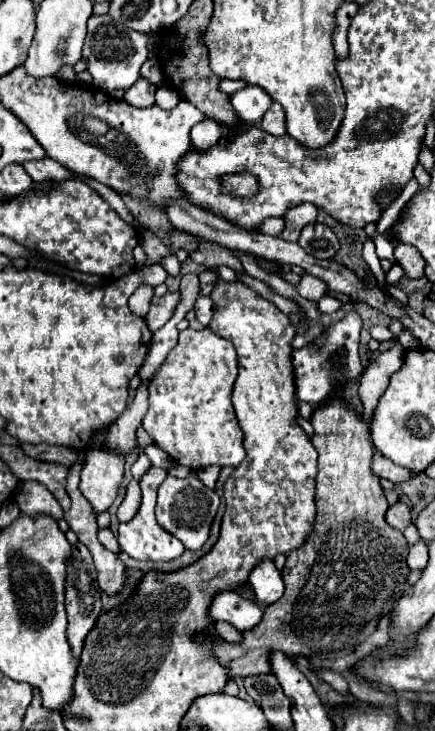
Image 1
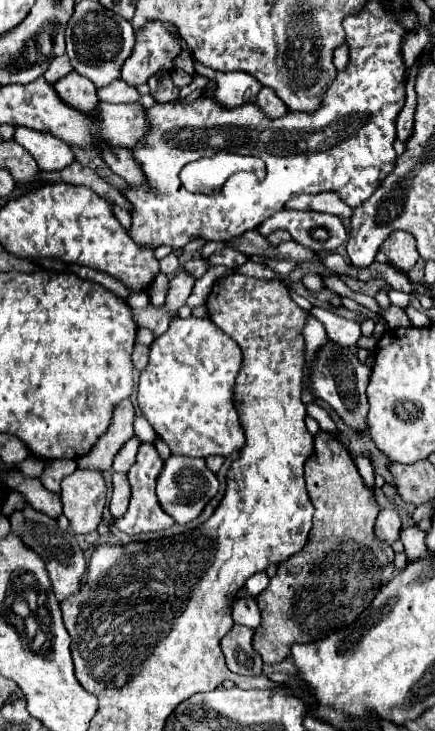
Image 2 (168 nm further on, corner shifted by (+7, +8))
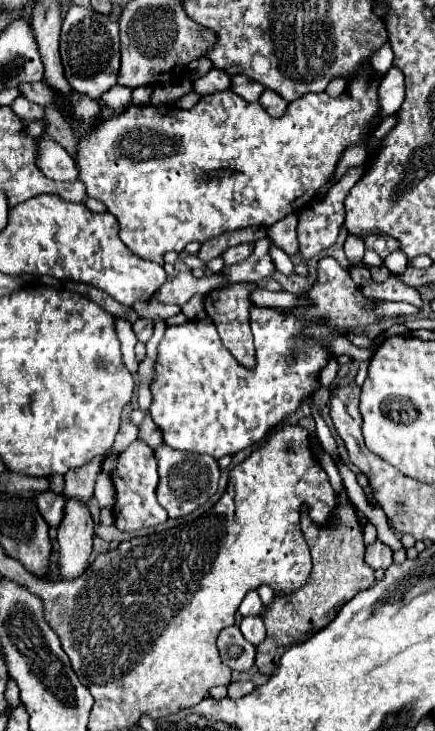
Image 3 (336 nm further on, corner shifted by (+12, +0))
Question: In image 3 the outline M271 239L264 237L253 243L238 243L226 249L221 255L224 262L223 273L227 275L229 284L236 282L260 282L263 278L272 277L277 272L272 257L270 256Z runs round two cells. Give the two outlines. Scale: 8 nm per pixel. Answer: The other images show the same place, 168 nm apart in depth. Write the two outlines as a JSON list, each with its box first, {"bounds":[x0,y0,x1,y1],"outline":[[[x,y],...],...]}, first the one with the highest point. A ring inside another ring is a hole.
[{"bounds":[223,237,277,284],"outline":[[[264,237],[253,242],[253,252],[243,262],[224,265],[223,273],[227,275],[229,284],[236,282],[260,282],[263,278],[272,277],[277,272],[270,256],[271,239]]]},{"bounds":[221,243,253,265],"outline":[[[238,243],[236,246],[226,249],[221,255],[225,265],[239,264],[246,260],[253,252],[253,243]]]}]

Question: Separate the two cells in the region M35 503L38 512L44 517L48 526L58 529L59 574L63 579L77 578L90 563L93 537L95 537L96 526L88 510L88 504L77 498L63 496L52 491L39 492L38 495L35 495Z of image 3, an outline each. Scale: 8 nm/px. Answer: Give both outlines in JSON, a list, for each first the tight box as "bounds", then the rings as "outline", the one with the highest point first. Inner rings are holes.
[{"bounds":[35,491,65,529],"outline":[[[52,491],[39,492],[35,495],[35,503],[48,526],[58,529],[63,517],[65,497]]]},{"bounds":[58,497,95,579],"outline":[[[65,497],[62,521],[58,526],[59,574],[63,579],[77,578],[89,565],[95,537],[95,523],[88,504]]]}]

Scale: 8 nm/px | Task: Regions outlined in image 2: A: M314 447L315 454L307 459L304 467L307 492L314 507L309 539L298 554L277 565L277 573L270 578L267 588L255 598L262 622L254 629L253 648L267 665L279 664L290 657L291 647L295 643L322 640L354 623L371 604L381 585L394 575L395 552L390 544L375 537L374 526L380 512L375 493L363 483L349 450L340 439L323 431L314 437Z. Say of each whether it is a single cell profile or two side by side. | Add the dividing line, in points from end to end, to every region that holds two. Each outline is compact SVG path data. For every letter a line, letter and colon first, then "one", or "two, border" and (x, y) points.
A: one

